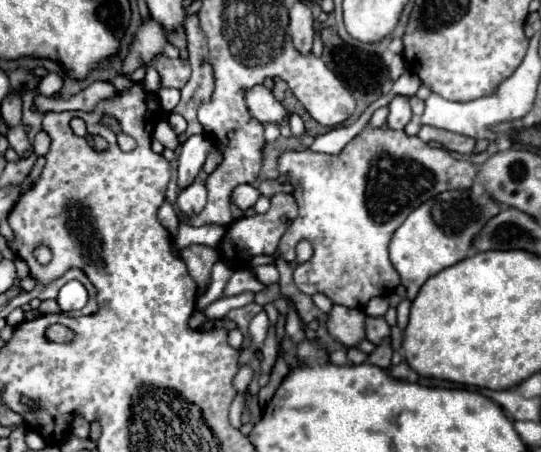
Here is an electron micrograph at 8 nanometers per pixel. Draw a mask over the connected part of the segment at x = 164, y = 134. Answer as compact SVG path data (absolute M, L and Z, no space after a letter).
M158 122L156 128L154 128L154 134L152 134L156 140L160 140L164 144L164 148L170 148L170 150L176 150L180 146L178 142L178 136L174 134L174 130L168 126L168 122Z

